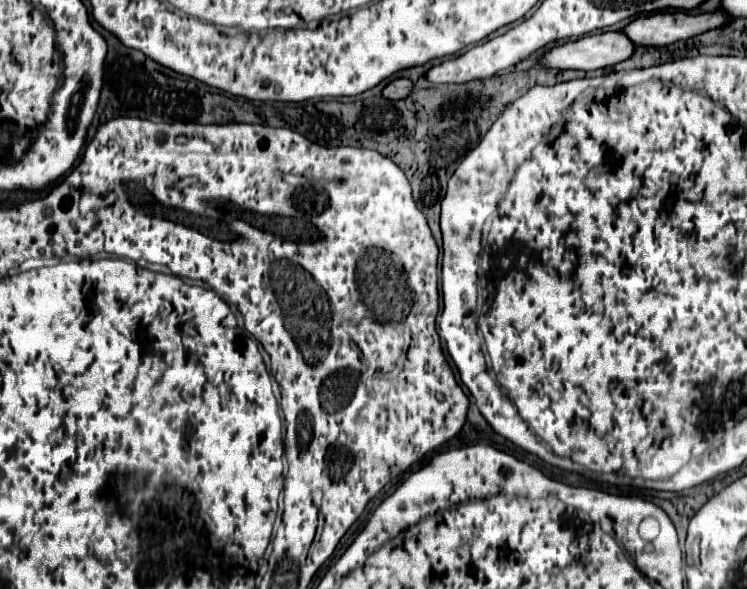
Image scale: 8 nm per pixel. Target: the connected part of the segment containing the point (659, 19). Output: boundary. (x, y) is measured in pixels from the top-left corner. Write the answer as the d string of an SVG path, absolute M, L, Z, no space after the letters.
M655 11L627 23L623 33L639 47L663 47L721 27L727 21L729 17L723 11L703 15L691 15L687 11Z

